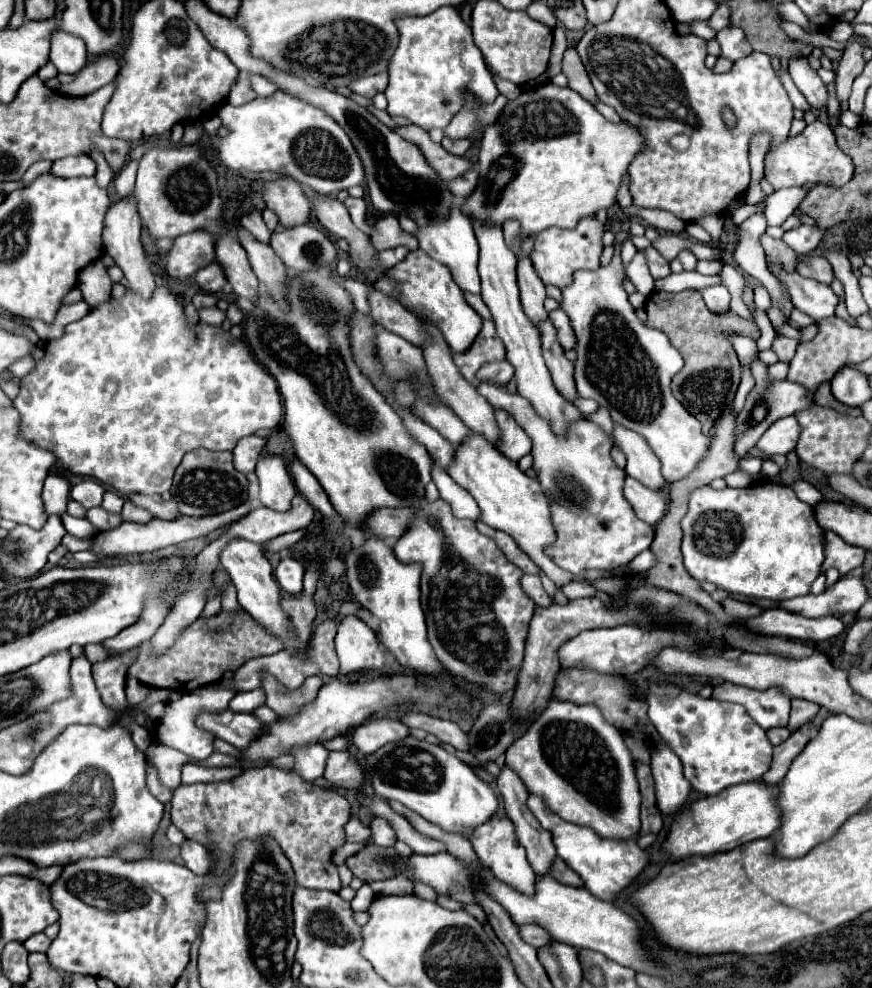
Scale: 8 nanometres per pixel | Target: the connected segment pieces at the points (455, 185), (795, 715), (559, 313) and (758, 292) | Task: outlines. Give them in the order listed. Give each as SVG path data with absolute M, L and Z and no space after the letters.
M475 168L467 170L465 174L461 174L461 176L457 176L455 180L449 182L449 190L455 196L463 196L463 198L467 198L473 192L475 186L477 186L477 170Z
M791 700L791 720L789 720L789 730L795 732L799 730L805 722L809 722L815 714L819 712L819 706L813 704L813 702L807 702L807 700Z
M557 308L557 310L549 312L549 318L551 318L551 322L557 330L557 340L563 346L563 350L573 350L575 348L575 338L573 338L573 328L571 328L569 316L561 308Z
M759 286L759 288L755 288L755 306L757 308L761 308L761 310L769 310L769 306L771 306L771 298L769 298L769 292L763 288L763 286Z

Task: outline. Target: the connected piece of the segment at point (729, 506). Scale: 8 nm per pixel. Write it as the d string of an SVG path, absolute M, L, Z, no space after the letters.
M763 482L763 484L755 484L755 486L747 486L747 488L723 488L723 490L715 490L711 486L701 486L697 490L691 492L689 496L689 512L681 522L683 528L683 544L681 544L681 552L685 556L685 568L687 572L697 580L697 582L713 582L715 586L731 592L731 594L741 594L741 596L749 596L749 598L771 598L771 600L789 600L795 596L805 596L811 592L811 584L815 582L815 578L821 574L821 564L825 560L823 554L823 544L821 544L821 528L815 520L815 512L809 504L801 502L795 492L789 486L783 484L773 484L773 482Z

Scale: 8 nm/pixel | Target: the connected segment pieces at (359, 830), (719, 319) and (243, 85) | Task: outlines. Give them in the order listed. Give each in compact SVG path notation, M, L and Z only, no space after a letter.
M351 818L345 826L347 832L347 842L355 842L355 844L365 844L371 834L369 834L369 826L363 826L357 818Z
M685 290L681 294L671 292L653 292L645 304L647 326L661 330L669 336L671 344L685 358L683 370L673 378L675 398L703 424L703 432L709 434L717 418L731 408L735 390L741 382L741 366L737 364L737 352L723 332L743 332L751 338L759 338L759 328L755 322L747 322L737 314L729 312L727 316L713 314L697 290Z
M239 74L239 80L237 80L235 88L231 88L231 102L229 104L241 106L241 104L247 104L247 102L251 102L255 98L257 98L257 94L249 86L249 76Z

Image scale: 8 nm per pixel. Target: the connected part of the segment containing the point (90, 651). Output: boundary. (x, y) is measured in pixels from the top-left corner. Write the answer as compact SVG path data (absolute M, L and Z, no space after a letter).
M89 644L89 646L85 646L85 656L87 656L87 660L93 664L93 662L99 662L99 660L103 660L103 658L107 658L107 656L113 656L115 652L109 652L109 650L105 650L105 646L103 644Z

